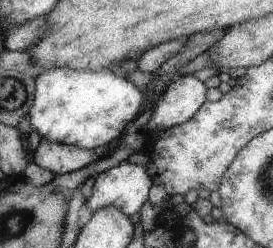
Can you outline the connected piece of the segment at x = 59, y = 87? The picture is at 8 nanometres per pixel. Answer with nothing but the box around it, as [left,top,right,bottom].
[29,67,142,149]

